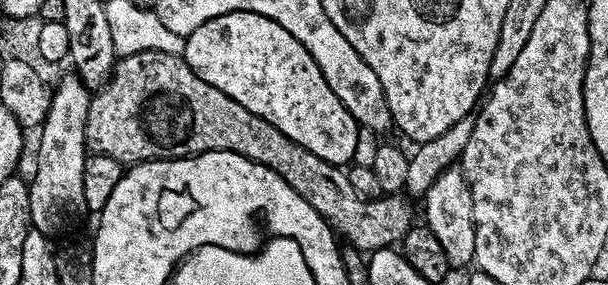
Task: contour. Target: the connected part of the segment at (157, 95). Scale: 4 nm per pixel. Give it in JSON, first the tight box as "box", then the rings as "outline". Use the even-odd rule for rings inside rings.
{"box":[86,50,414,254],"outline":[[[143,50],[139,54],[122,56],[113,66],[113,75],[103,88],[96,89],[87,110],[86,149],[98,156],[110,156],[122,166],[141,164],[144,160],[181,160],[185,156],[198,156],[201,152],[234,152],[257,164],[267,166],[320,214],[344,243],[364,254],[378,252],[380,248],[400,245],[407,230],[414,227],[413,208],[401,194],[382,194],[378,200],[368,200],[355,190],[344,167],[311,154],[307,146],[291,142],[283,130],[271,126],[259,114],[251,114],[247,106],[239,106],[235,98],[227,98],[223,90],[215,90],[211,82],[203,82],[195,70],[185,61],[184,55],[176,56],[155,50]]]}

